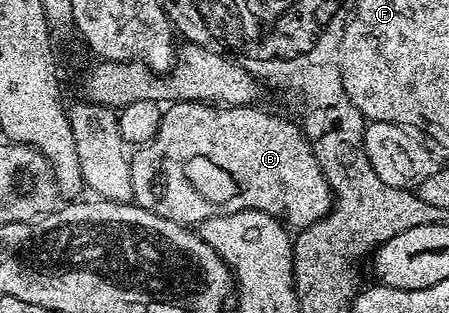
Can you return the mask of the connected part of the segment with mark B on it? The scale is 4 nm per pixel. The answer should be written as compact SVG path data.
M173 101L163 110L160 118L160 127L154 139L143 142L135 150L130 165L130 183L133 184L132 201L141 205L146 211L154 211L171 221L181 223L187 222L188 213L192 213L200 205L200 197L208 204L212 205L213 210L220 213L237 213L243 209L257 209L266 215L275 217L277 221L293 230L299 231L318 223L328 212L332 210L334 194L332 188L328 185L328 180L324 178L324 173L318 167L318 159L314 155L312 145L304 135L304 130L299 124L287 121L284 117L275 117L272 113L263 113L257 107L240 105L236 108L217 107L215 104L204 104L201 101Z

